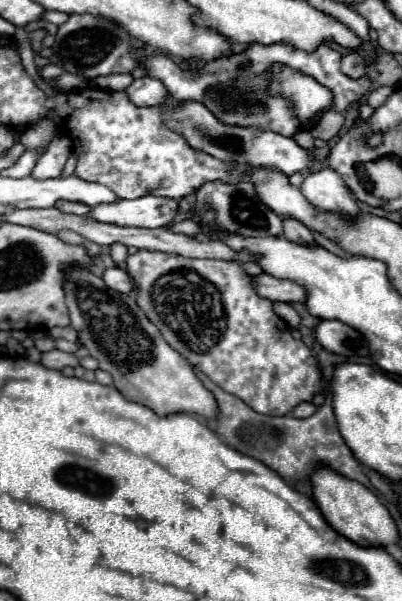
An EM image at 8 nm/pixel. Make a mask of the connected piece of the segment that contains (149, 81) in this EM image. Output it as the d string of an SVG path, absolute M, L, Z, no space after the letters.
M142 77L136 79L126 93L130 95L130 101L138 107L150 107L150 105L162 105L162 97L166 97L166 87L162 85L162 81L154 79L154 77Z

